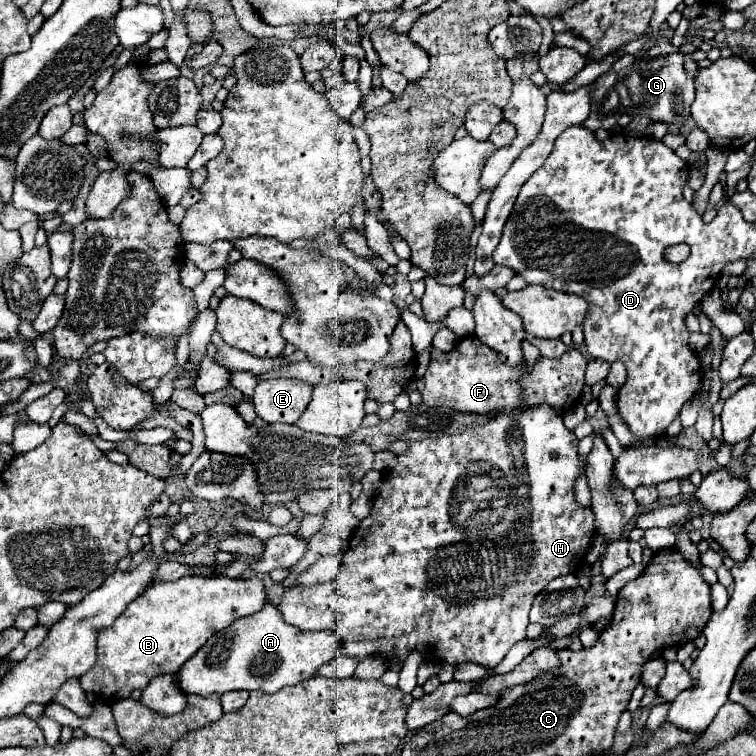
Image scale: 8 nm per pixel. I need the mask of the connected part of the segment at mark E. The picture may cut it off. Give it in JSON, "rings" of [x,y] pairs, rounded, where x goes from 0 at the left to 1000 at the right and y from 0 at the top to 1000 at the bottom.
{"rings":[[[360,500],[341,505],[333,532],[339,548],[352,558],[389,561],[407,537],[410,526],[413,511],[405,505],[392,500]]]}

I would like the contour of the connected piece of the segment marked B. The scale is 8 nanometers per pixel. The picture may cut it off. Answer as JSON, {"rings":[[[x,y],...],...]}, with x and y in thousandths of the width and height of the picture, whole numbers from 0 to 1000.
{"rings":[[[243,762],[230,770],[204,770],[169,799],[148,828],[130,836],[130,873],[106,897],[106,905],[114,915],[135,923],[169,923],[175,913],[190,913],[201,894],[235,889],[283,836],[299,831],[317,815],[341,810],[349,794],[349,772],[344,765]]]}

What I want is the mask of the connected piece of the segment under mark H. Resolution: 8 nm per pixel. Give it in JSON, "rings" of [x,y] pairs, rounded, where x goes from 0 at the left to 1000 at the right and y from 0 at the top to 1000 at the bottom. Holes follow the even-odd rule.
{"rings":[[[714,537],[714,540],[698,540],[698,545],[667,545],[667,550],[653,550],[648,558],[638,563],[619,563],[608,574],[593,574],[582,579],[563,579],[563,582],[542,582],[534,601],[524,603],[526,614],[513,622],[505,632],[505,646],[500,656],[495,659],[492,677],[484,683],[460,725],[460,730],[452,735],[450,757],[442,767],[415,775],[389,775],[373,786],[373,794],[368,799],[368,807],[373,817],[397,831],[397,833],[439,833],[444,836],[455,849],[455,865],[460,868],[492,868],[505,865],[511,870],[537,870],[542,860],[563,862],[563,860],[585,860],[585,873],[595,878],[611,878],[611,876],[630,876],[646,884],[656,884],[656,878],[672,865],[672,860],[696,844],[696,828],[698,828],[698,810],[704,802],[704,794],[712,783],[717,783],[728,767],[746,762],[746,759],[762,759],[765,751],[772,749],[775,725],[786,712],[786,677],[783,672],[772,672],[762,664],[759,656],[759,640],[767,632],[772,622],[772,606],[765,601],[765,579],[759,571],[754,571],[743,550],[735,550],[730,540]],[[688,672],[698,675],[698,688],[690,688]]]}

